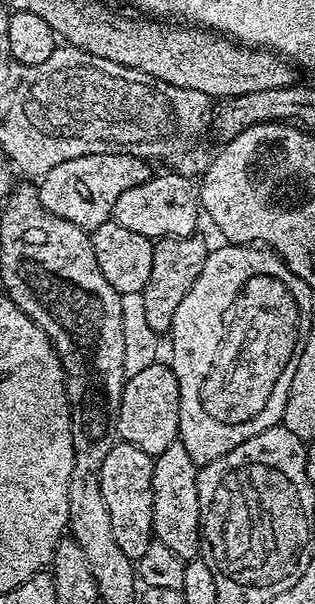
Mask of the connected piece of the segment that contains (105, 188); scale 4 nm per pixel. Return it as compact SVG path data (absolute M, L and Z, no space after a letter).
M99 151L80 155L52 167L40 178L38 198L40 203L52 215L70 223L76 223L81 229L92 231L105 221L111 220L114 204L124 191L150 180L151 166L143 158L121 151Z

